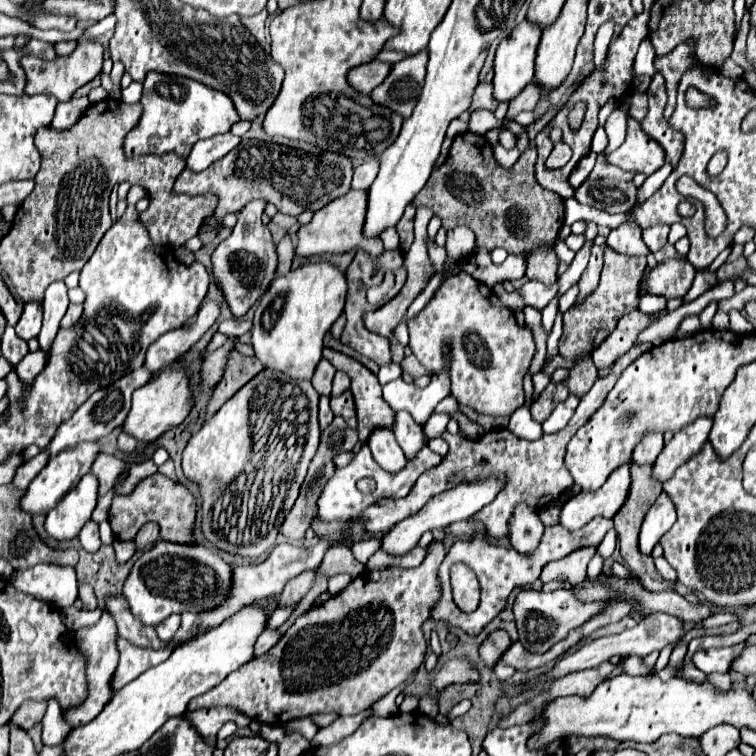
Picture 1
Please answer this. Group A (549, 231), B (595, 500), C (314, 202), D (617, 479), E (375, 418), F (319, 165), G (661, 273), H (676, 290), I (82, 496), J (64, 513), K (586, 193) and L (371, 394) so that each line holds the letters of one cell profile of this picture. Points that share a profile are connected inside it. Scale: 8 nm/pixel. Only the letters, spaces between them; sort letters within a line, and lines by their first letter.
A
B D
C F
E L
G H
I J
K

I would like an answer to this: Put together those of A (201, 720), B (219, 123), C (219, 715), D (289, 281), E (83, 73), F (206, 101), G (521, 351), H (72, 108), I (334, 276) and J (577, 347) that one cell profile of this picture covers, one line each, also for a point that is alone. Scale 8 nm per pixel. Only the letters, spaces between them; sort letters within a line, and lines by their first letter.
A C
B F
D I
E
G
H
J

